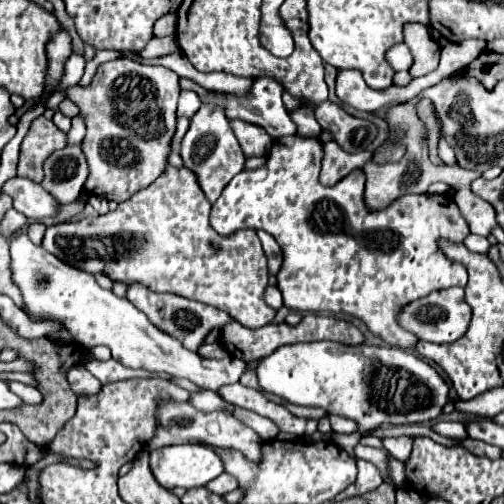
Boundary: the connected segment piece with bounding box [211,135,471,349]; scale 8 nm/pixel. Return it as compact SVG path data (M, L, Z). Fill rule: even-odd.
M291 135L291 137L279 137L273 141L273 147L269 149L267 153L267 161L263 167L259 169L247 169L247 171L241 171L239 175L235 175L231 179L231 183L223 189L221 197L215 201L213 209L211 209L211 227L221 233L221 235L231 235L233 231L239 231L239 229L263 229L267 231L269 235L273 235L277 239L277 243L281 245L283 249L283 267L277 275L277 281L279 281L279 289L283 293L283 301L285 301L285 307L289 309L295 309L295 311L309 311L312 313L325 313L325 314L345 314L351 315L351 317L357 317L361 319L369 331L373 331L377 337L381 337L385 343L389 343L391 347L401 347L401 349L415 349L417 345L417 337L413 333L409 333L407 329L403 329L399 323L397 323L397 313L409 305L411 301L419 299L419 297L425 297L429 295L431 291L437 291L437 289L449 289L449 287L465 287L467 285L467 269L463 265L453 265L443 253L441 249L437 247L437 241L443 237L443 239L449 239L449 241L463 241L471 231L469 231L469 225L467 221L463 221L461 213L459 213L459 207L455 205L453 197L451 195L431 195L431 193L425 193L425 195L405 195L401 199L397 199L391 207L383 209L383 211L369 211L363 203L363 171L361 169L355 169L351 171L345 179L341 179L337 185L333 187L323 187L319 183L319 171L321 171L321 159L323 159L323 151L321 151L321 141L319 139L313 139L313 137L299 137L299 135Z

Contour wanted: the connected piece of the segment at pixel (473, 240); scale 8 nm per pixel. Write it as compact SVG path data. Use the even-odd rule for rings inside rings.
M469 235L463 243L465 243L471 251L479 251L479 253L489 253L489 249L491 249L491 243L489 243L485 237L475 237L475 235Z

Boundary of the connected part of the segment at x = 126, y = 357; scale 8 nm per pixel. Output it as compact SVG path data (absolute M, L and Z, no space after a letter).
M19 235L9 243L13 281L19 285L27 309L33 315L59 319L81 347L91 349L95 345L107 345L113 353L113 359L125 367L143 369L157 375L185 377L195 385L211 391L219 391L223 385L237 383L245 371L243 359L231 355L225 359L203 359L197 353L185 349L179 339L157 329L133 303L117 297L107 289L101 289L91 273L59 261L43 247L33 245L27 235Z

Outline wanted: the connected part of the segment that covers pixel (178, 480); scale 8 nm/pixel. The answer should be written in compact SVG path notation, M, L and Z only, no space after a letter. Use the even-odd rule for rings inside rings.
M171 445L151 451L151 471L165 489L191 489L219 477L223 461L203 445Z

